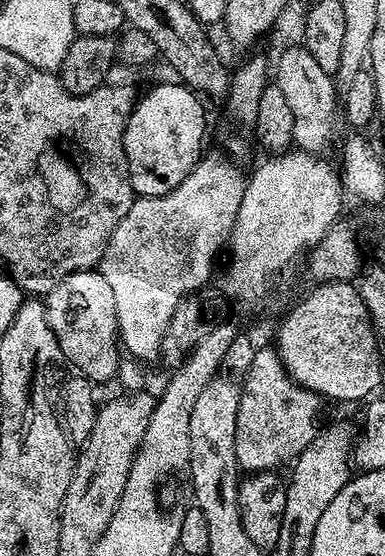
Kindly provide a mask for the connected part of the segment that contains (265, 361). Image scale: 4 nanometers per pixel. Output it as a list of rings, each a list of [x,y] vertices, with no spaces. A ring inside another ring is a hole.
[[[256,348],[253,355],[253,363],[243,380],[241,391],[241,403],[237,403],[237,435],[235,436],[235,450],[237,451],[237,463],[240,470],[248,474],[265,473],[278,470],[278,465],[286,466],[294,462],[295,458],[313,443],[313,439],[324,428],[323,421],[324,398],[318,393],[301,392],[298,385],[291,380],[291,376],[285,371],[278,352],[274,348]]]

